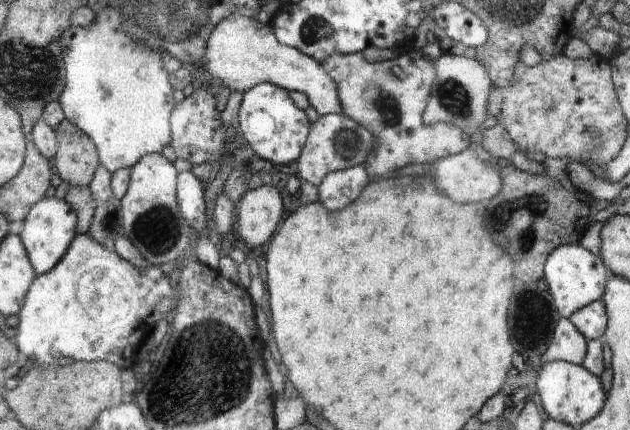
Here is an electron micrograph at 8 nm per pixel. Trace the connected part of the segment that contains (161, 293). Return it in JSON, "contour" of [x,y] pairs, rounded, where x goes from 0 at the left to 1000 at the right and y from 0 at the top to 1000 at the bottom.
{"contour":[[[124,544],[102,602],[54,649],[30,728],[25,802],[65,849],[89,844],[92,830],[114,830],[135,842],[176,840],[200,858],[200,821],[206,812],[213,821],[219,784],[225,793],[238,779],[248,751],[244,733],[251,728],[254,747],[283,698],[254,621],[248,630],[238,614],[221,628],[178,572]]]}

